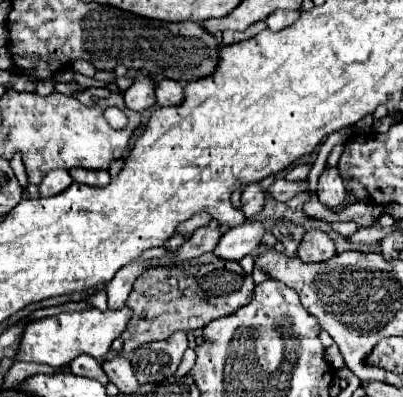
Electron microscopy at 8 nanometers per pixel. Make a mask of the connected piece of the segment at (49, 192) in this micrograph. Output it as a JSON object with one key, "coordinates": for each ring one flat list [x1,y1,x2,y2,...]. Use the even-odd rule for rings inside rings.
{"coordinates":[[59,168,59,170,51,170,47,172,47,176,43,176,41,184,37,186,39,188,39,196,55,196,63,190,67,190,71,186,71,176,67,170]]}

